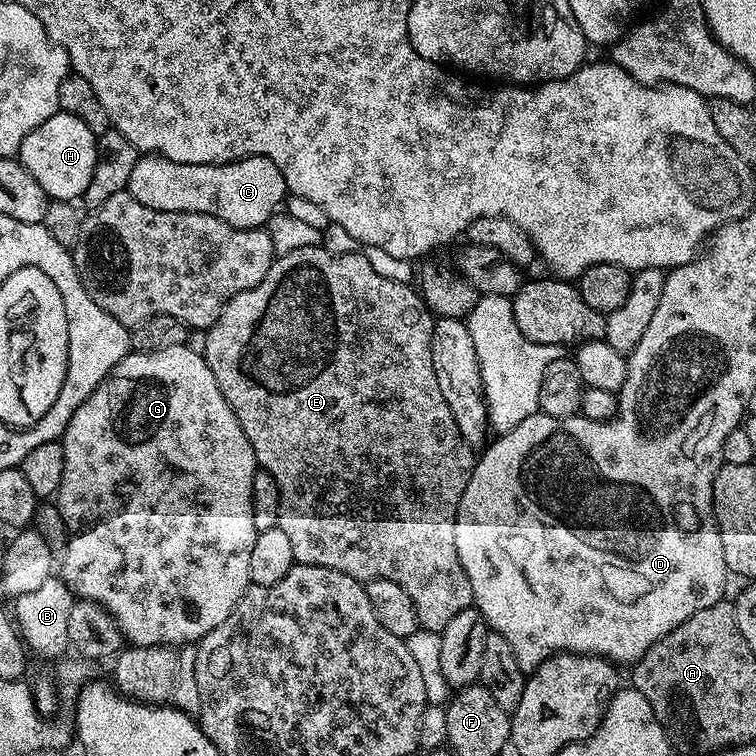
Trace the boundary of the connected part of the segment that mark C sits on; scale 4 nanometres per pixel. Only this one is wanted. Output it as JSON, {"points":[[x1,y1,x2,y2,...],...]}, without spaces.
{"points":[[144,154,130,174,126,191,142,206,210,214,235,228,264,228,281,211,289,195,282,170,265,156,248,156,228,164,183,164,165,156]]}

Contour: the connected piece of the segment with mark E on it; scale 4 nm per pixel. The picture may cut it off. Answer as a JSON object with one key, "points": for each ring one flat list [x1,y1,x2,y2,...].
{"points":[[317,246,276,256,270,270,266,270,266,278,262,278,258,286,242,290,242,294,234,294,212,327,207,329,202,355,210,366,210,374,214,374,214,382,218,382,218,390,222,390,222,398,226,398,230,410,234,410,234,418,238,418,238,426,242,426,254,450,257,465,268,472,274,482,278,482,278,527,289,536,296,563,338,570,361,582,398,582,398,586,410,594,410,602,414,602,420,628,441,633,457,614,473,607,470,578,466,578,466,570,458,560,458,546,454,546,454,526,466,482,470,482,474,448,462,438,458,422,454,422,454,414,450,414,450,406,446,406,446,398,442,398,442,390,434,374,433,323,432,312,425,306,419,291,411,283,382,278,382,274,366,262,363,251,338,254]]}

